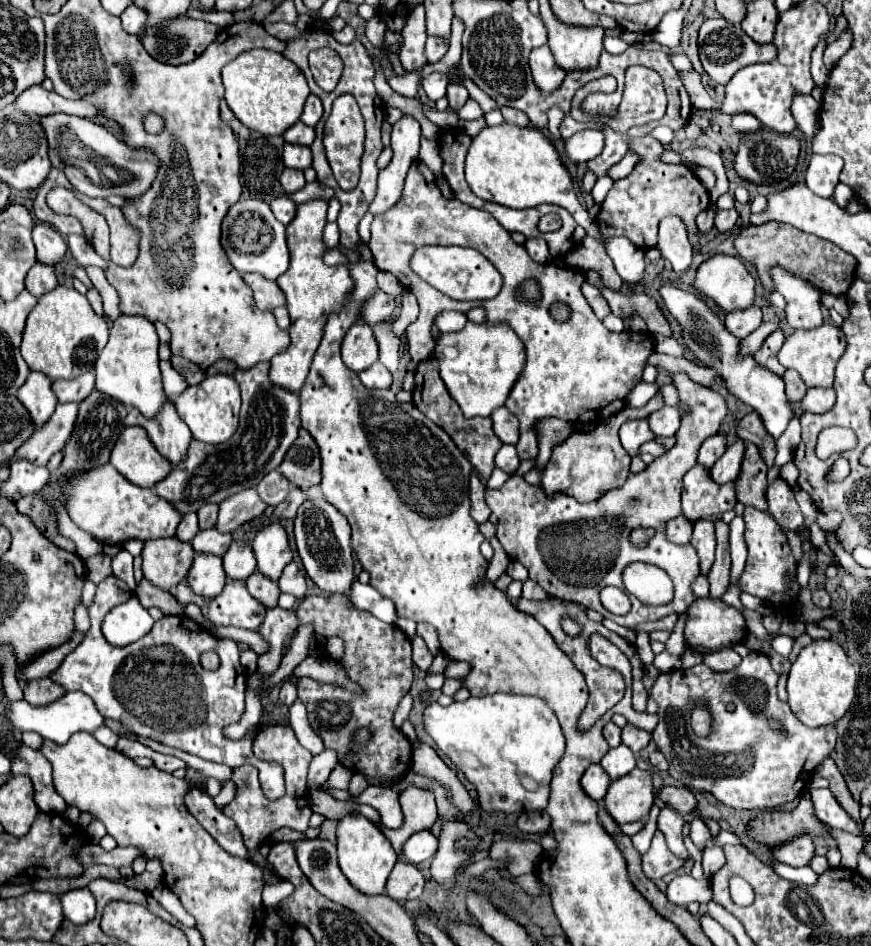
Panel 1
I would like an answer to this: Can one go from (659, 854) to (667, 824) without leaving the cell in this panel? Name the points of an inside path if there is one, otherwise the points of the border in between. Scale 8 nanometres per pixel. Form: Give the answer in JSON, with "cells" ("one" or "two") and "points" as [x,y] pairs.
{"cells":"two","points":[[658,830],[664,834],[671,853],[685,861]]}

